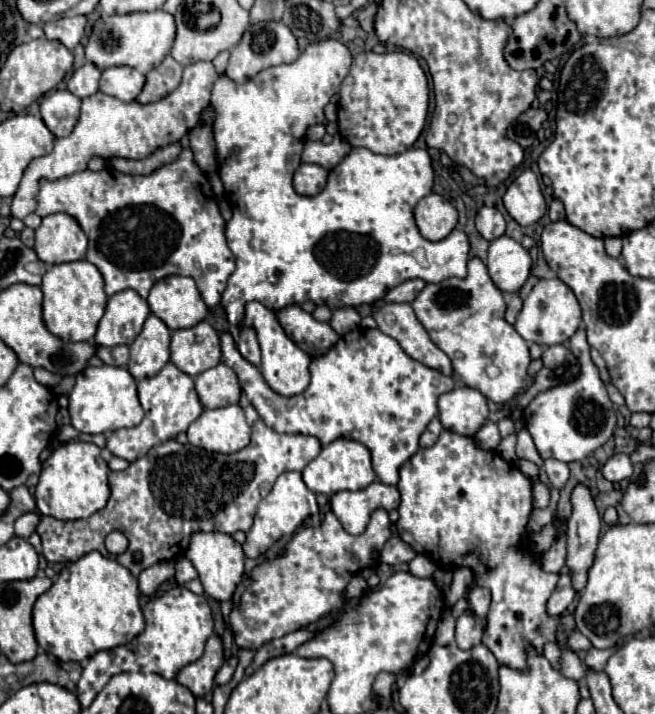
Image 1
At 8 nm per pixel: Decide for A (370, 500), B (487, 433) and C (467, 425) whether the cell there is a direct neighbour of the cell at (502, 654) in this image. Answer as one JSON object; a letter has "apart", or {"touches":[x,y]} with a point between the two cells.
{"A":{"touches":[400,497]},"B":{"touches":[480,447]},"C":{"touches":[458,433]}}

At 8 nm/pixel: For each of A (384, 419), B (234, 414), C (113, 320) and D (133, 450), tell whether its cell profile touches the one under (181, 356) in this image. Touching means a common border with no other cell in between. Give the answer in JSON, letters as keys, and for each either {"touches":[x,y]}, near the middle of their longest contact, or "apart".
{"A":{"touches":[220,346]},"B":"apart","C":"apart","D":{"touches":[181,370]}}

